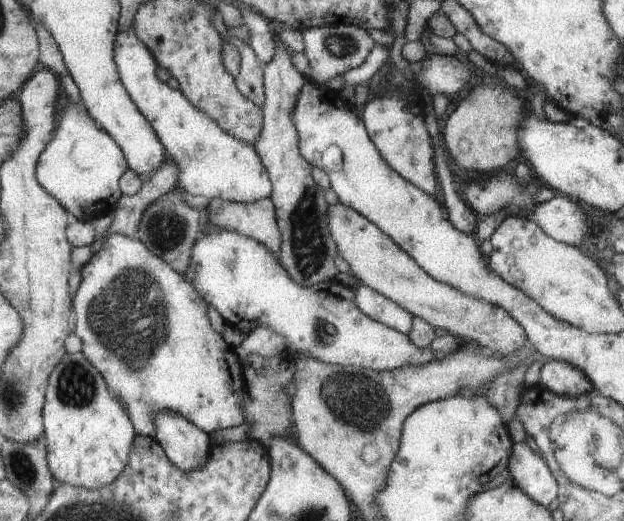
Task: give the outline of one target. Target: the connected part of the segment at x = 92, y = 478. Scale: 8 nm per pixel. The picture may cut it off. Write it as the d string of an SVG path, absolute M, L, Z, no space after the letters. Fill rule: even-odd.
M82 352L66 354L50 374L42 410L47 464L57 483L97 490L110 485L126 467L137 434L122 403L112 395L97 369Z

